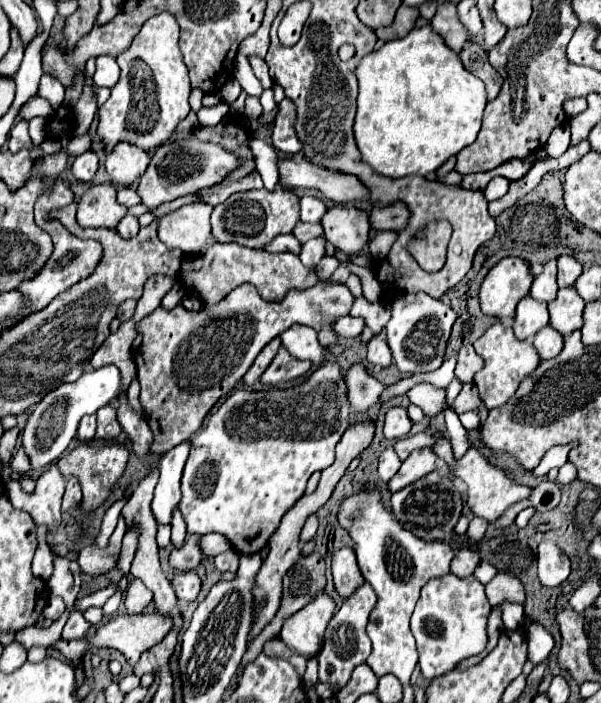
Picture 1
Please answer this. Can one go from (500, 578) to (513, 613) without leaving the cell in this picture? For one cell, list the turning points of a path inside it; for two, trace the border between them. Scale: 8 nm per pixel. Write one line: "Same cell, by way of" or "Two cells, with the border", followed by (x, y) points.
Two cells, with the border (497, 606), (499, 603), (502, 603), (506, 600), (524, 604)

